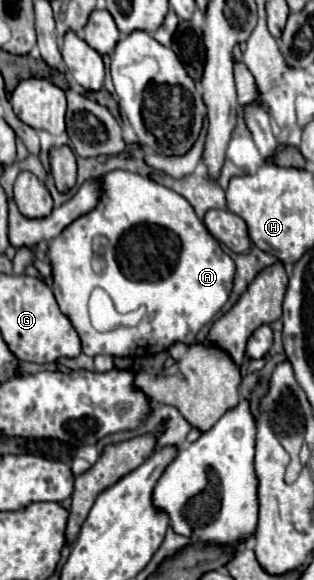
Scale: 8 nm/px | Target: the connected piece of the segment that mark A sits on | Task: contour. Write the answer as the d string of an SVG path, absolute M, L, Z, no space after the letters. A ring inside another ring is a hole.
M124 170L106 174L102 182L104 194L98 206L90 214L78 218L78 222L72 222L48 244L48 258L54 276L52 290L62 314L68 316L82 340L82 352L88 356L146 356L150 350L152 354L164 352L174 342L190 344L200 328L212 322L216 312L226 304L236 274L234 260L214 238L210 238L210 232L202 226L202 220L194 214L190 202L174 190ZM96 286L104 288L118 308L124 304L122 308L134 310L144 304L148 310L146 316L134 328L118 328L114 332L94 330L88 320L88 298Z

